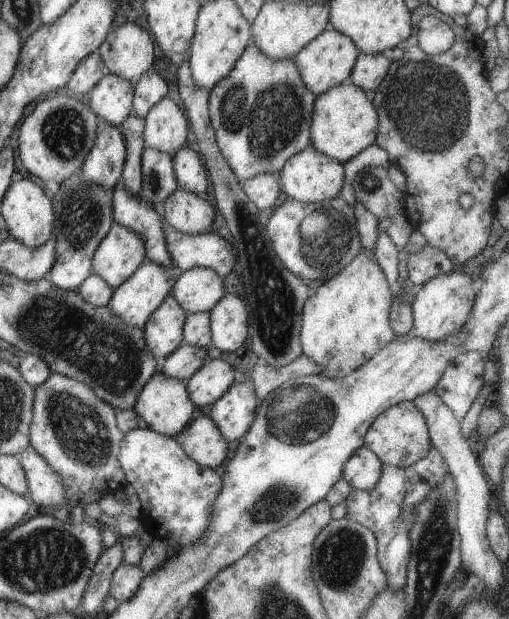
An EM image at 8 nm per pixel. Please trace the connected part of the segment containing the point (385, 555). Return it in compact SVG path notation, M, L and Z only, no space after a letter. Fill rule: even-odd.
M430 445L430 451L426 457L416 461L413 465L397 470L384 464L381 467L380 479L369 491L353 490L348 493L344 501L346 507L344 517L360 523L374 535L377 544L377 561L382 573L386 575L388 587L398 589L398 591L404 588L410 550L408 533L414 521L416 505L420 505L422 499L430 495L428 491L436 485L436 482L441 482L448 472L440 451Z

